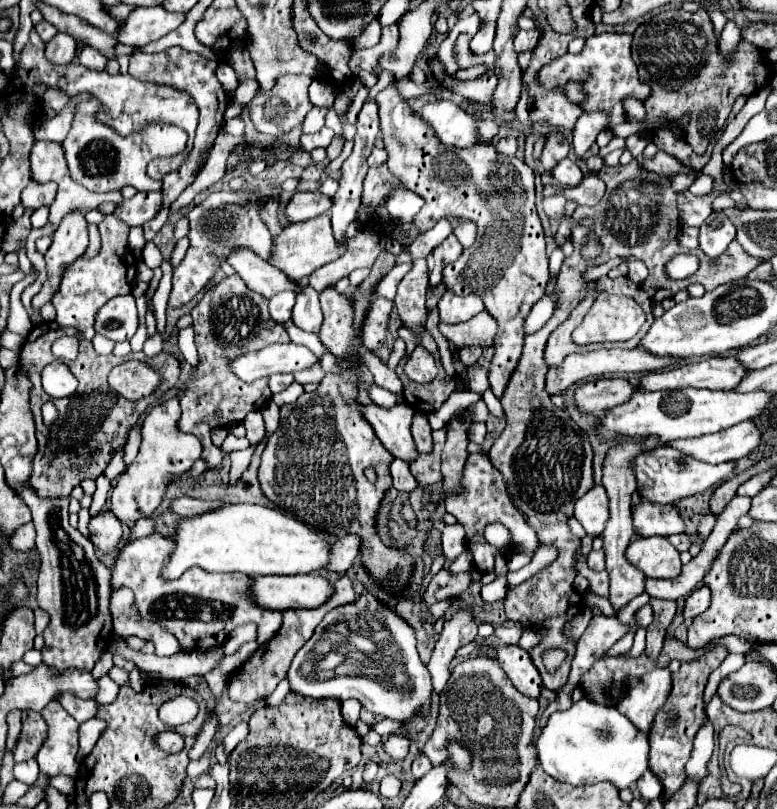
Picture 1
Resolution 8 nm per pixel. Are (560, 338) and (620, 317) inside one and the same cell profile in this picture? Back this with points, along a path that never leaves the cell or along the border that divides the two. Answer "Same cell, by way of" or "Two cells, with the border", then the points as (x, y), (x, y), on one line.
Two cells, with the border (578, 346), (573, 341), (571, 335), (582, 323), (585, 315), (591, 310), (597, 298), (596, 292)

